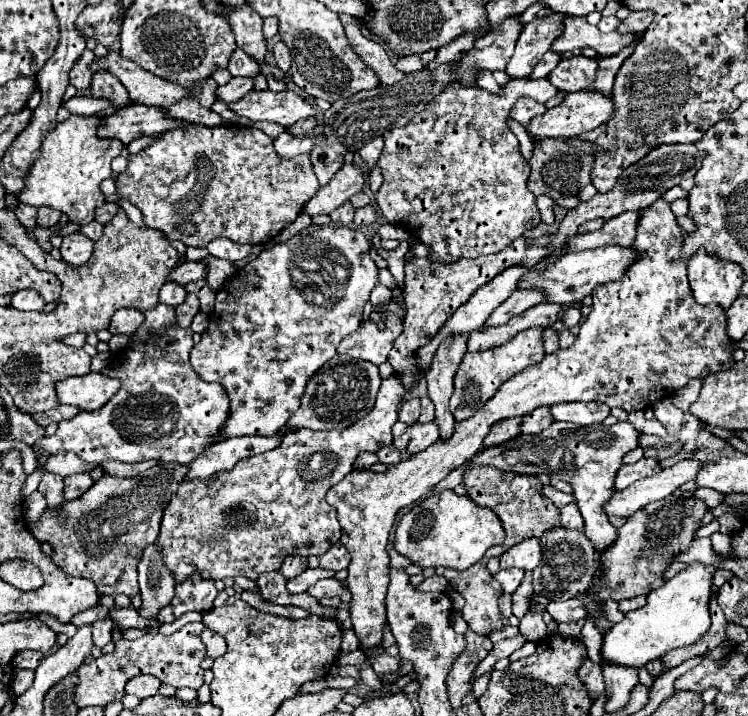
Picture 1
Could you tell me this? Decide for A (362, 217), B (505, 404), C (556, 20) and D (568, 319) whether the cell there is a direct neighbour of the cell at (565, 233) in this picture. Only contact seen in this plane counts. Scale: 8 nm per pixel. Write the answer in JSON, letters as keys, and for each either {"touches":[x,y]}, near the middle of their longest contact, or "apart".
{"A":"apart","B":{"touches":[650,204]},"C":"apart","D":"apart"}

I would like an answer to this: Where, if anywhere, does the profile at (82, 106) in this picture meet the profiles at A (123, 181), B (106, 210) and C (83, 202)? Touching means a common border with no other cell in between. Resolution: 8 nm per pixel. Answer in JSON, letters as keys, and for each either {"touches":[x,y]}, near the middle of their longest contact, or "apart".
{"A":"apart","B":"apart","C":{"touches":[84,115]}}

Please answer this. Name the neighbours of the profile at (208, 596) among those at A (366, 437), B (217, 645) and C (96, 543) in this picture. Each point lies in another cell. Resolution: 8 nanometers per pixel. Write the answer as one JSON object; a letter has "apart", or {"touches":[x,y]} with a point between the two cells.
{"A":{"touches":[199,578]},"B":"apart","C":"apart"}

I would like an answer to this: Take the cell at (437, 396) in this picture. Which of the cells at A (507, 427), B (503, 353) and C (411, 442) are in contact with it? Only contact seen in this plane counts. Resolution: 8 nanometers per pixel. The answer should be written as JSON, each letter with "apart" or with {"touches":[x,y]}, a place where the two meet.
{"A":"apart","B":{"touches":[453,389]},"C":{"touches":[438,428]}}

